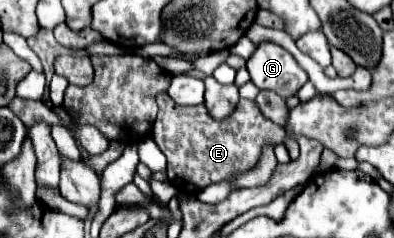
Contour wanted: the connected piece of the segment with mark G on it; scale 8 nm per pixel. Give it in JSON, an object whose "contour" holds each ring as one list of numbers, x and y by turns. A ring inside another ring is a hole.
{"contour":[[269,41,257,45,253,57,247,59,247,71,259,89,271,89,283,99,297,95,309,79,287,49]]}

